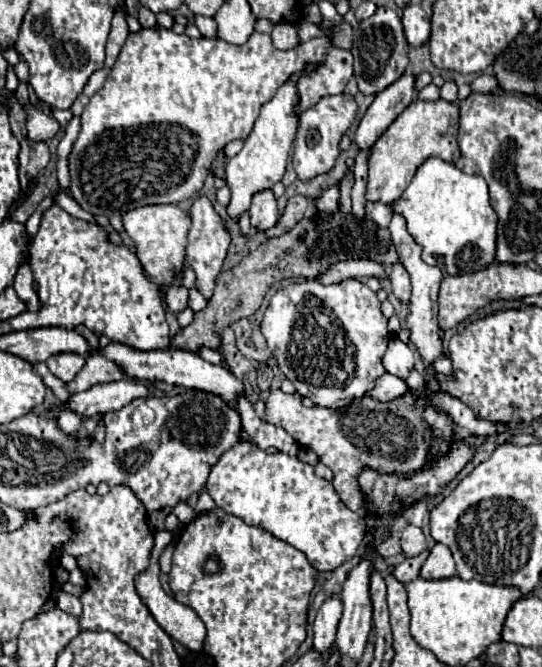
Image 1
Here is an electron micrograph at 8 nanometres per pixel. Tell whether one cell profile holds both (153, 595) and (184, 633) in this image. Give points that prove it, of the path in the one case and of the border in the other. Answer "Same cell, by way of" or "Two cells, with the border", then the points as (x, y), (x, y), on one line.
Same cell, by way of (176, 611), (184, 631)

